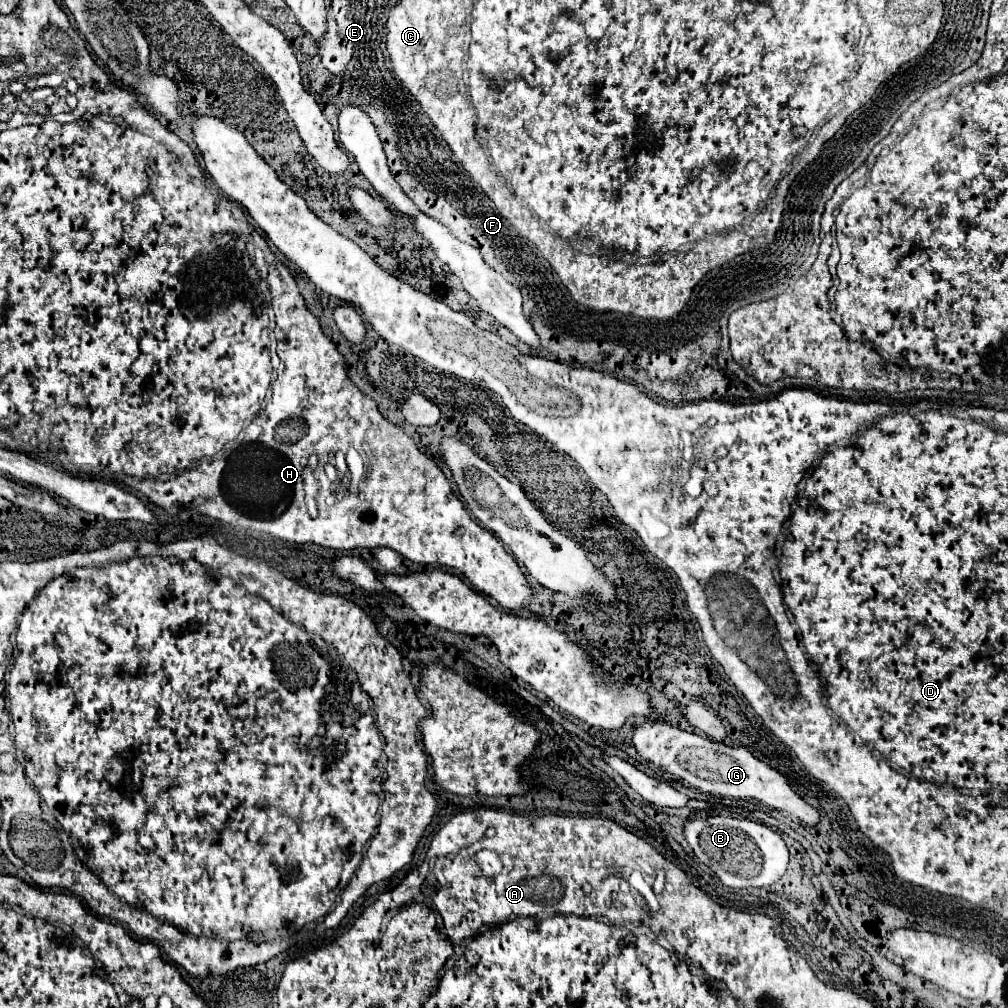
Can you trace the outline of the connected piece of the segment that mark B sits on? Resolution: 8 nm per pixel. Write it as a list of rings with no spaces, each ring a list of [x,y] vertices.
[[[716,815],[686,821],[684,835],[696,857],[706,863],[726,887],[768,887],[788,869],[788,849],[782,837],[766,825],[754,823],[748,818]]]

